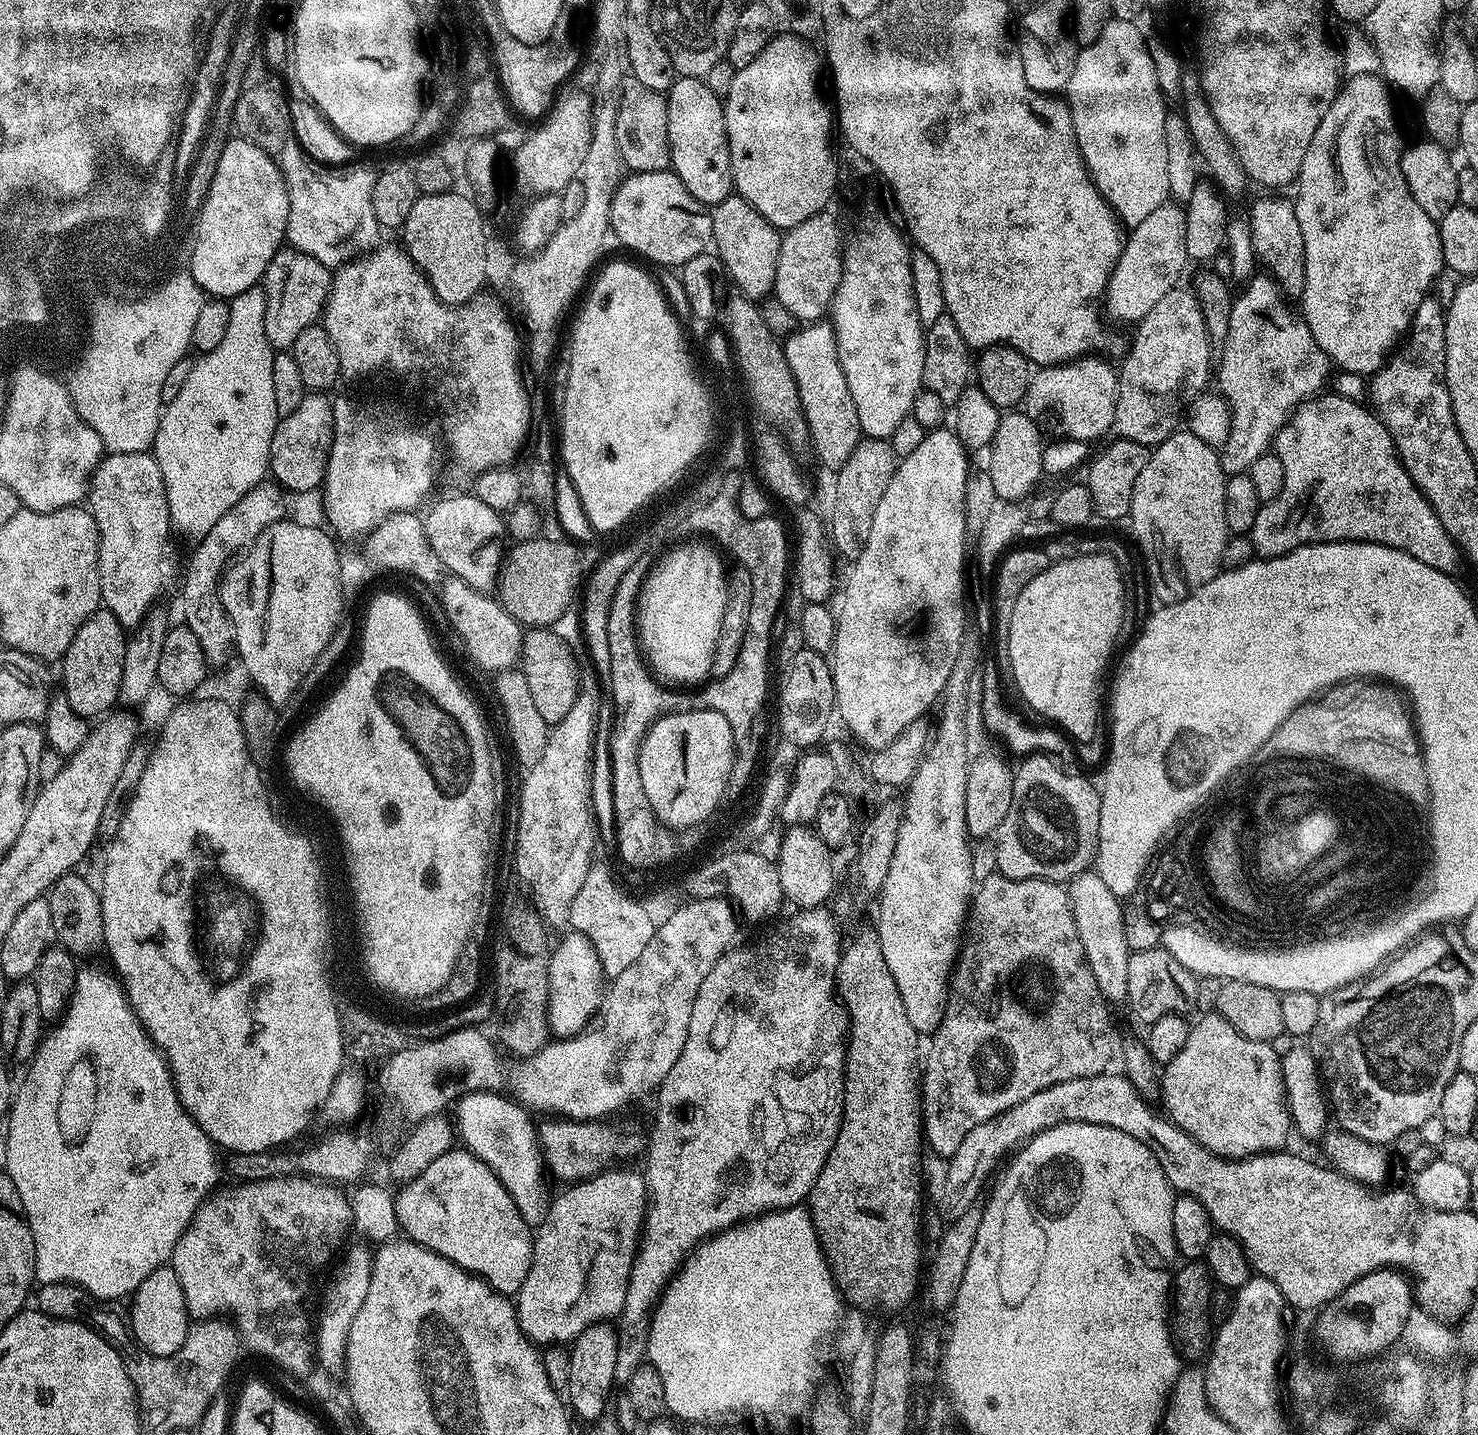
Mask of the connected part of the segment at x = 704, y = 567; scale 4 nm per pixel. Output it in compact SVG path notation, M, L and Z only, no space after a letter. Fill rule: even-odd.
M678 532L666 540L663 551L668 554L650 570L637 600L637 637L649 667L663 681L670 684L676 682L678 686L696 686L711 675L722 614L728 601L726 568L724 572L719 551L712 549L709 544L703 547L699 547L699 544L682 544L682 536Z

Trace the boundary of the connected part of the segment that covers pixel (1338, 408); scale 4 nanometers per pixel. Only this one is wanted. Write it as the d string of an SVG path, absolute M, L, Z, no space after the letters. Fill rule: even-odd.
M1317 394L1302 404L1298 404L1292 412L1287 424L1276 433L1274 439L1274 451L1276 457L1282 462L1286 470L1286 482L1282 482L1282 494L1270 502L1261 503L1258 510L1258 518L1254 518L1254 526L1250 533L1252 545L1256 551L1256 556L1267 558L1270 556L1284 556L1287 552L1292 552L1304 544L1329 544L1330 542L1362 542L1363 544L1381 544L1397 548L1403 552L1408 552L1410 558L1418 558L1418 562L1426 562L1426 566L1434 566L1434 570L1439 572L1455 573L1455 568L1462 564L1462 553L1457 548L1456 543L1446 534L1442 522L1438 522L1438 516L1430 506L1430 502L1421 494L1420 488L1410 478L1410 474L1405 470L1404 463L1400 461L1396 454L1396 446L1392 442L1384 423L1376 416L1371 407L1365 406L1359 400L1342 398L1335 394Z

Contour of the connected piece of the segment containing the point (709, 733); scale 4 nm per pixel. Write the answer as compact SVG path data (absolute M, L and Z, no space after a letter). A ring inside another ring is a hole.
M675 712L673 716L663 716L657 724L644 735L644 745L640 747L640 773L642 790L650 798L650 806L665 828L671 830L696 830L696 820L712 812L720 788L725 791L724 772L732 766L734 749L730 723L717 712Z

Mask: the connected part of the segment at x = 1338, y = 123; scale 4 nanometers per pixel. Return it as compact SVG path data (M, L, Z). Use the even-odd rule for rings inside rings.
M1379 75L1348 76L1342 87L1336 93L1330 110L1322 118L1318 130L1314 130L1314 138L1310 138L1310 146L1306 150L1306 158L1302 158L1300 175L1294 181L1296 196L1294 203L1298 214L1298 227L1302 230L1302 246L1304 247L1304 293L1298 298L1298 304L1304 313L1302 319L1314 342L1328 355L1329 361L1337 369L1345 372L1359 372L1361 374L1375 374L1388 359L1390 353L1401 343L1402 337L1412 326L1412 319L1418 306L1429 295L1432 283L1439 278L1440 272L1445 271L1442 242L1437 221L1430 218L1425 210L1414 200L1414 195L1403 177L1400 159L1406 149L1405 142L1400 141L1400 128L1396 125L1396 112L1392 109L1392 96L1389 85Z

